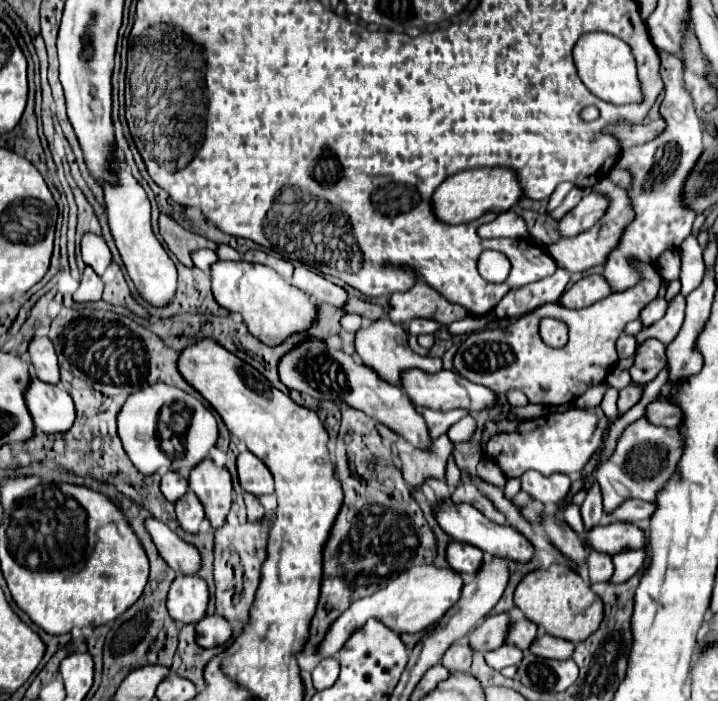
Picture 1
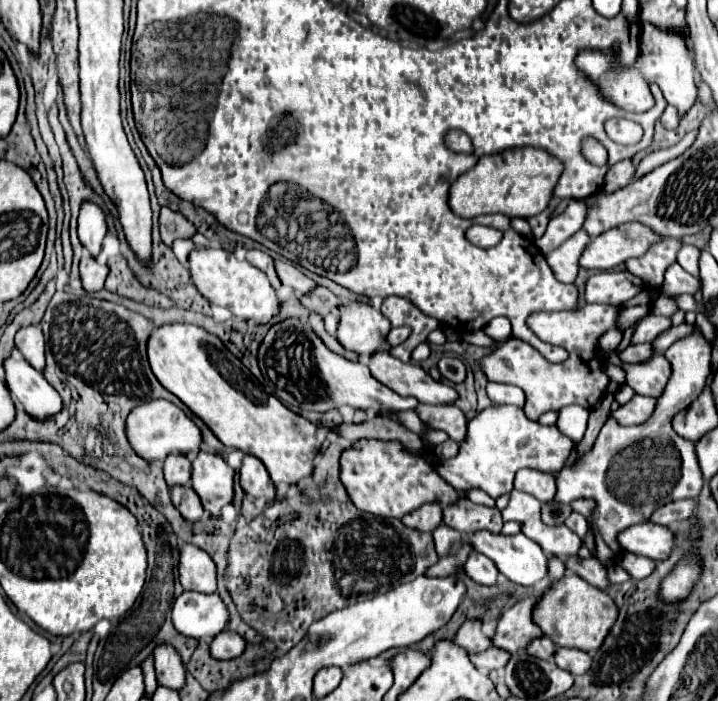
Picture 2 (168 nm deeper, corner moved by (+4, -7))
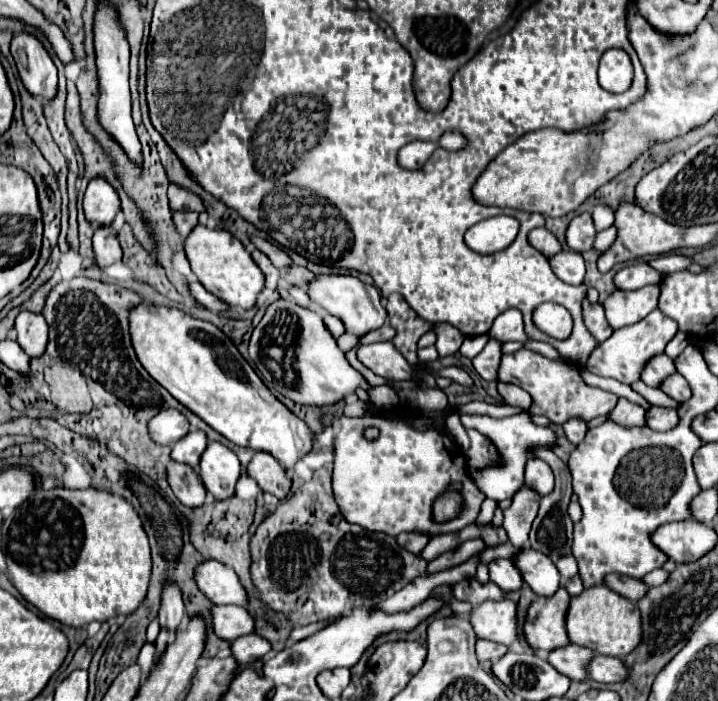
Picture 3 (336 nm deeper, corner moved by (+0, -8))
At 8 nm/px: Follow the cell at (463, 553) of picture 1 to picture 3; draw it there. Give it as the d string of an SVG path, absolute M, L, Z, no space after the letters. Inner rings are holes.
M496 558L488 564L488 574L490 580L500 586L500 590L510 592L510 590L520 590L522 588L522 580L520 580L520 572L516 570L512 560L506 558Z

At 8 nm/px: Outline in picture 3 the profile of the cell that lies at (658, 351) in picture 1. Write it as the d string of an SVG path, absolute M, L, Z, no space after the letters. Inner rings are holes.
M678 372L670 374L668 378L664 378L658 388L664 394L668 394L672 400L676 400L676 402L686 402L690 398L690 386Z

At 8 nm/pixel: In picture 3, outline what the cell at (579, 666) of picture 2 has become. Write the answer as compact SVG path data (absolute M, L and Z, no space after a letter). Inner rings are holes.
M594 654L592 660L586 666L588 678L596 680L596 682L620 682L620 678L624 678L624 666L620 666L620 658L612 658L612 656L602 656L602 654Z

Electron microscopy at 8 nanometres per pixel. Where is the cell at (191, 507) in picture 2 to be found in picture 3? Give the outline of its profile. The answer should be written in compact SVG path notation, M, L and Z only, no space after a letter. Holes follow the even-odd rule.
M168 462L168 482L176 498L188 508L200 508L206 498L204 484L190 466L180 466L178 462Z

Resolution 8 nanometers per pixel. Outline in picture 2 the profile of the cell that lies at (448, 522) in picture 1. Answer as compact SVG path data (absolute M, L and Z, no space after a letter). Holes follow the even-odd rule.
M478 531L478 533L468 535L466 541L472 543L476 551L480 551L486 557L490 557L492 561L496 561L496 567L500 569L500 573L506 575L512 583L532 587L532 585L540 583L548 573L548 565L546 565L548 559L546 559L542 547L522 533L512 535L512 537L504 537L504 535L494 535L494 533L488 533L488 531Z

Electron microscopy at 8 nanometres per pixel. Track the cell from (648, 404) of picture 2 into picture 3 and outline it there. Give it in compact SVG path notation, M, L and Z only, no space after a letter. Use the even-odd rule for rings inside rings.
M650 406L646 410L646 426L658 432L670 430L672 426L676 426L676 410L664 406Z

